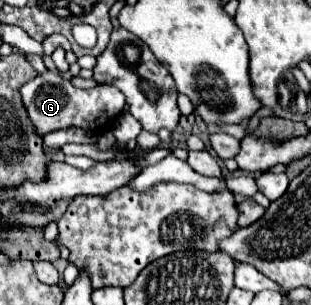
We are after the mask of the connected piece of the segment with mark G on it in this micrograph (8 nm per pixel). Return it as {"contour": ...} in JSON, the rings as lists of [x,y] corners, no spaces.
{"contour":[[[45,71],[35,79],[31,79],[29,83],[25,83],[21,87],[21,97],[27,107],[29,119],[37,127],[39,135],[45,135],[55,129],[67,129],[67,127],[85,127],[97,133],[107,129],[111,121],[125,107],[125,97],[121,95],[121,91],[117,91],[117,87],[97,85],[93,89],[77,89],[71,85],[69,79],[53,71]]]}

